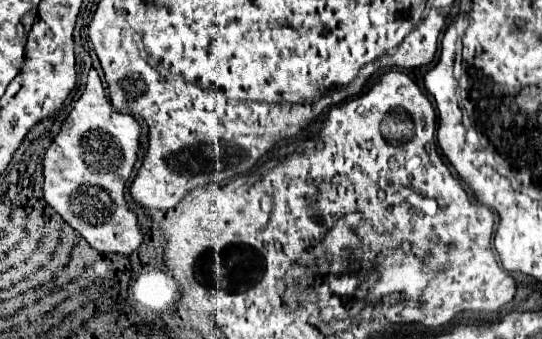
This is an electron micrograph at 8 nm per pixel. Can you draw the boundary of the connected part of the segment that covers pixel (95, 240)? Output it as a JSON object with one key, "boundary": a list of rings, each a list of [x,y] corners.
{"boundary":[[[95,68],[89,70],[85,90],[65,118],[59,134],[45,152],[43,196],[45,202],[73,228],[91,248],[103,254],[135,252],[145,234],[137,226],[135,212],[125,202],[125,182],[133,172],[139,152],[141,126],[129,116],[111,108]]]}

